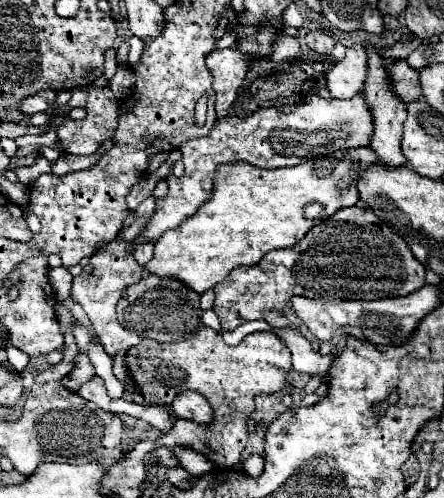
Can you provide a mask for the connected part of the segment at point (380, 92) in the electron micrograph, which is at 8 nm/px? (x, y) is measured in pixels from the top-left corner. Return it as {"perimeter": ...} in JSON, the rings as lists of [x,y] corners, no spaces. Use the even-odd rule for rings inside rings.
{"perimeter":[[[367,44],[367,64],[369,64],[369,74],[367,74],[367,82],[365,82],[365,96],[367,96],[367,102],[371,106],[371,114],[373,114],[373,120],[375,120],[375,132],[373,132],[373,140],[371,140],[371,148],[377,152],[379,156],[379,162],[389,166],[389,168],[397,168],[397,166],[407,166],[407,158],[403,158],[403,152],[401,152],[401,134],[403,134],[403,122],[407,118],[407,112],[405,112],[405,106],[403,102],[399,102],[399,98],[393,94],[391,86],[389,86],[389,78],[387,78],[387,68],[385,68],[385,60],[377,54],[377,50]]]}

